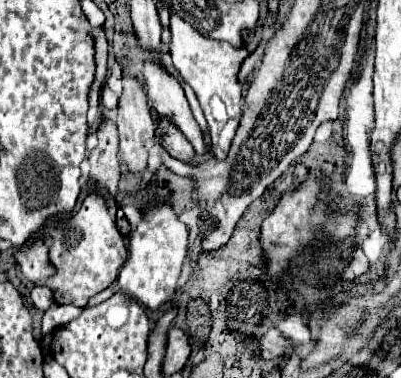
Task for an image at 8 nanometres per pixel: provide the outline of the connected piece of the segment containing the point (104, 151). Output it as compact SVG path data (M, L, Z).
M103 117L97 129L99 145L89 153L91 179L105 187L111 195L117 193L119 183L119 157L117 157L117 127L109 117Z

